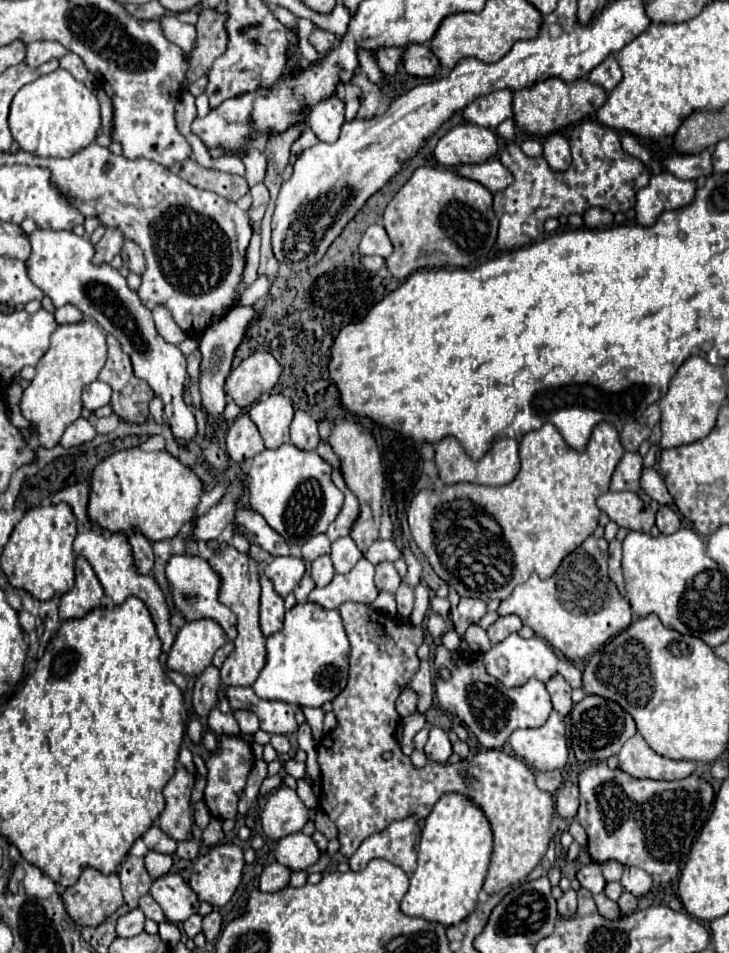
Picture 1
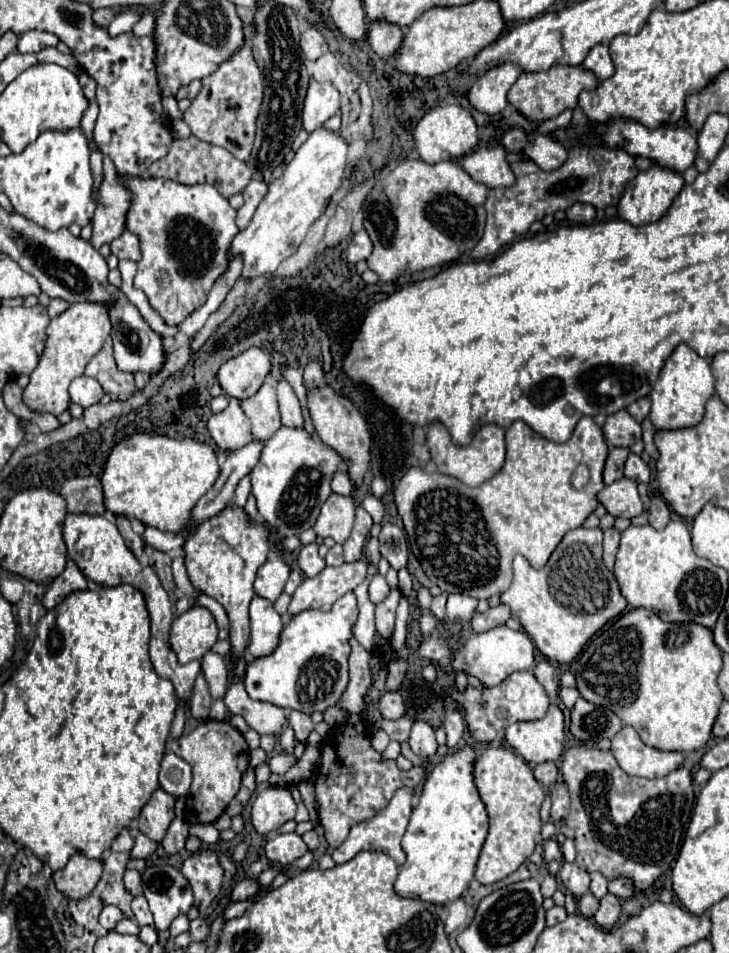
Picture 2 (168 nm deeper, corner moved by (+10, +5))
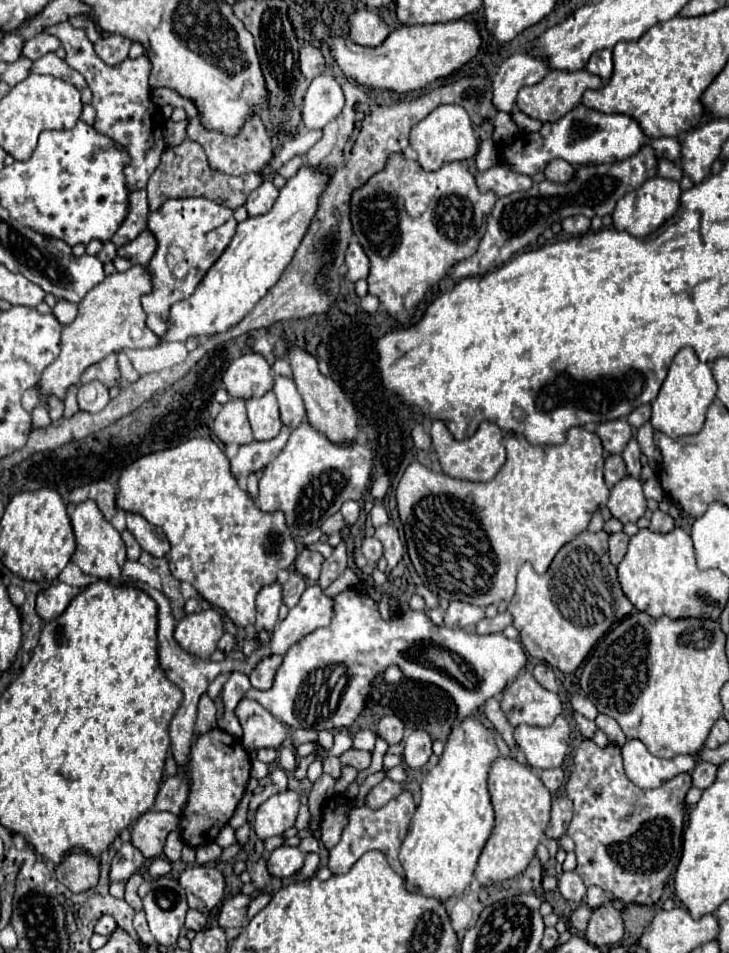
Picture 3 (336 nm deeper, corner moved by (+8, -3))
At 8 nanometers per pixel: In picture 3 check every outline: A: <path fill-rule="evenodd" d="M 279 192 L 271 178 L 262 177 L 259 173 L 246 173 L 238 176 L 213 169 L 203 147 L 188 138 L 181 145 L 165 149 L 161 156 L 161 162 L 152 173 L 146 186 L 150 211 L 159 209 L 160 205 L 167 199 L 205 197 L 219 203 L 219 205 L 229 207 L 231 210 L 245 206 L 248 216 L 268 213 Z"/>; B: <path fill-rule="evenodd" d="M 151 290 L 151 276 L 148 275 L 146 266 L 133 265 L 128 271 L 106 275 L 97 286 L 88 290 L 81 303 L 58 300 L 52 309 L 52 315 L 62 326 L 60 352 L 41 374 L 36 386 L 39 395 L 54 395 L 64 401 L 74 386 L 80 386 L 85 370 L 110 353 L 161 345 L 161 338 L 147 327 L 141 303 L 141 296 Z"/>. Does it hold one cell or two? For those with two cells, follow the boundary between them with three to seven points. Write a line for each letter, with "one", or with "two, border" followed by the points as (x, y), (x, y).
A: two, border (265, 178), (246, 197), (244, 205)
B: two, border (78, 304), (74, 319), (61, 325)

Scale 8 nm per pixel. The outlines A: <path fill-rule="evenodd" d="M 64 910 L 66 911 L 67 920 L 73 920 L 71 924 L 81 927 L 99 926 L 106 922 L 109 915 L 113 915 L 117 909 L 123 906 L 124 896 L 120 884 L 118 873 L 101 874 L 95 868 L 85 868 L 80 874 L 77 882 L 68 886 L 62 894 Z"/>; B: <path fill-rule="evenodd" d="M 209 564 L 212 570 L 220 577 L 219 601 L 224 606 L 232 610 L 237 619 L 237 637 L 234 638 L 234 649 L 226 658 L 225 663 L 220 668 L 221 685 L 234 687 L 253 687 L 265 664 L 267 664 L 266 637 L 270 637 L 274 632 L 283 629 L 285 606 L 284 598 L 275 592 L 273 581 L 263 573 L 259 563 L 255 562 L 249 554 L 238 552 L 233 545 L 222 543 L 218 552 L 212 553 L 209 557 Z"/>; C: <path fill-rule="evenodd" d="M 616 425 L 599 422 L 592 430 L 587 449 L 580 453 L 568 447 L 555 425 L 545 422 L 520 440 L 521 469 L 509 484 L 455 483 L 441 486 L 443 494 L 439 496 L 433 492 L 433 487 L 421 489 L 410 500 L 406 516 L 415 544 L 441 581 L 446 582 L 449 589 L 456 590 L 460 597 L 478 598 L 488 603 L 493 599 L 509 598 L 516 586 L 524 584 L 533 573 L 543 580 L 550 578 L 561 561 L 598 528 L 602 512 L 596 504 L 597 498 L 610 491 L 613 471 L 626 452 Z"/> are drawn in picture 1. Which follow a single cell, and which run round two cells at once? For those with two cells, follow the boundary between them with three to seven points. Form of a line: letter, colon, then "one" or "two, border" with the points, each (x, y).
A: one
B: two, border (261, 570), (258, 580), (260, 587), (259, 626), (260, 631), (265, 637)
C: one

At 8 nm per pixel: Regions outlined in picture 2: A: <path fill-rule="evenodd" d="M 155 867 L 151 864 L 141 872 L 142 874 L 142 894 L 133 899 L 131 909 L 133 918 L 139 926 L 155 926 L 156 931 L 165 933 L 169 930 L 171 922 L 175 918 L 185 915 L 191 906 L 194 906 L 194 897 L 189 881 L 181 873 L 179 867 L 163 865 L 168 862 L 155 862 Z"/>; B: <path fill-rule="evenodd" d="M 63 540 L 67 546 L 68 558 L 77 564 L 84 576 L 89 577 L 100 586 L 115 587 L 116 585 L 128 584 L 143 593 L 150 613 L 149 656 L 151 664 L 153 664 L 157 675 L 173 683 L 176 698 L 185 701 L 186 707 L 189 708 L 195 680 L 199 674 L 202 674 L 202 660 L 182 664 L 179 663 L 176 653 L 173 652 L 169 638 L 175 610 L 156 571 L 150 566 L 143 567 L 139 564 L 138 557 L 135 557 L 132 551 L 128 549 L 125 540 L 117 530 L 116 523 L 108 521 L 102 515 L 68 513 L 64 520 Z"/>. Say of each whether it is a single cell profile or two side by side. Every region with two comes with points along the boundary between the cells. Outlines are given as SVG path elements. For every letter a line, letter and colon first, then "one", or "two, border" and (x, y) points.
A: two, border (141, 894), (148, 905), (154, 925)
B: one

